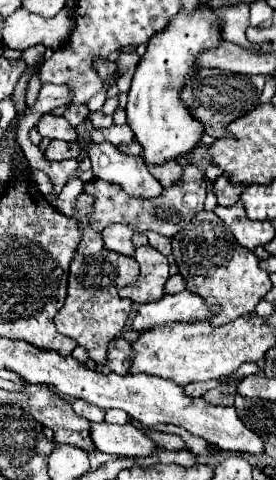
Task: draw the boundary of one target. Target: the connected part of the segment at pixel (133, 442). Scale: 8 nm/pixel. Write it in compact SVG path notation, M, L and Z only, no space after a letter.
M91 424L91 440L99 452L123 454L123 456L147 456L157 446L133 424Z

